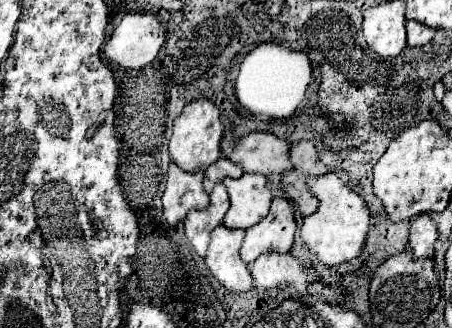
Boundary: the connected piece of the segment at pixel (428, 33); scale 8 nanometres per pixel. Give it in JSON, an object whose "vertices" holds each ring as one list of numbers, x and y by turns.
{"vertices":[[406,22,406,32,408,32,408,46,420,48,432,40,436,30,426,30,426,26,422,26,420,22]]}

